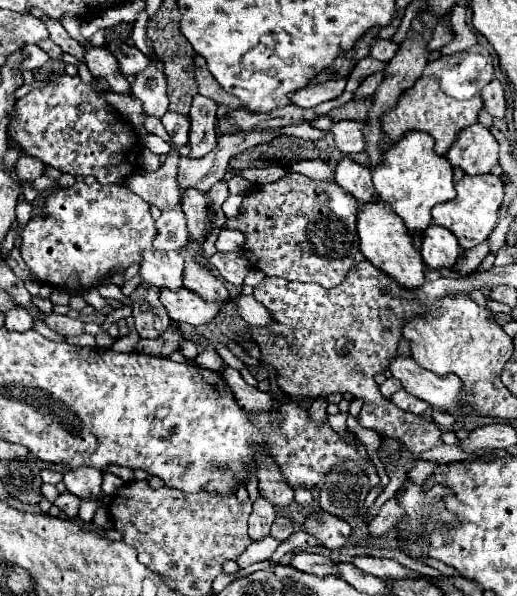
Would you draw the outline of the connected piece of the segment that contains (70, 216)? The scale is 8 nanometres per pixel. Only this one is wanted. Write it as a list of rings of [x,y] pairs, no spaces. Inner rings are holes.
[[[77,181],[69,189],[53,191],[43,203],[43,213],[31,217],[31,221],[25,225],[21,257],[29,265],[33,277],[41,283],[67,289],[71,293],[83,293],[85,289],[105,281],[111,271],[119,267],[127,269],[131,263],[139,263],[139,253],[153,249],[153,237],[155,221],[149,213],[149,203],[139,195],[131,193],[123,185],[85,185],[83,181]]]

